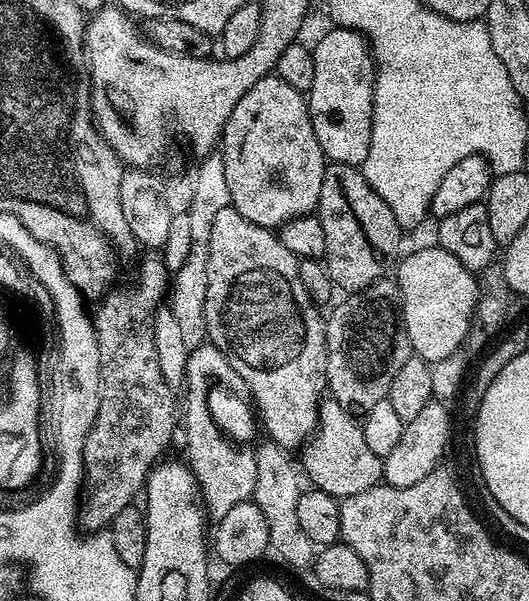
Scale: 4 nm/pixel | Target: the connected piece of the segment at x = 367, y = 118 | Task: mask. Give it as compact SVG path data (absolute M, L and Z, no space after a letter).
M332 27L332 30L312 49L314 59L314 83L306 95L308 114L314 123L314 135L318 135L318 143L322 147L325 158L337 165L363 166L366 155L370 151L370 135L372 134L372 100L376 86L376 63L372 59L372 51L361 33L352 29Z

